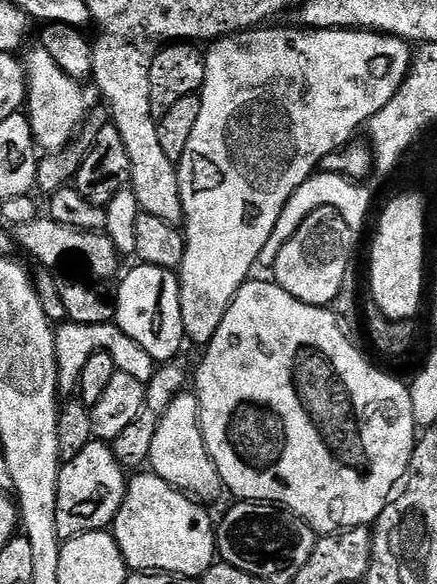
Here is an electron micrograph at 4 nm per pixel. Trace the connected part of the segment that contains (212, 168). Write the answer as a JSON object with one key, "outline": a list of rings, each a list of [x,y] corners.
{"outline":[[[259,26],[253,30],[224,36],[209,45],[206,57],[206,81],[202,84],[200,93],[200,118],[192,129],[192,138],[188,138],[188,146],[177,165],[178,185],[182,199],[182,214],[184,217],[184,235],[186,238],[186,253],[180,269],[180,318],[186,331],[189,343],[205,346],[216,334],[220,322],[224,322],[224,314],[228,310],[234,295],[242,289],[243,284],[251,279],[253,268],[256,268],[260,258],[260,250],[268,242],[272,230],[276,226],[276,218],[280,218],[280,210],[284,210],[284,202],[292,198],[296,186],[300,186],[309,176],[319,171],[321,162],[326,156],[345,148],[355,139],[353,137],[367,123],[371,116],[391,102],[397,88],[409,74],[412,48],[407,41],[395,36],[384,36],[380,32],[360,32],[353,28],[316,28],[307,30],[298,28],[270,28],[274,26]]]}

